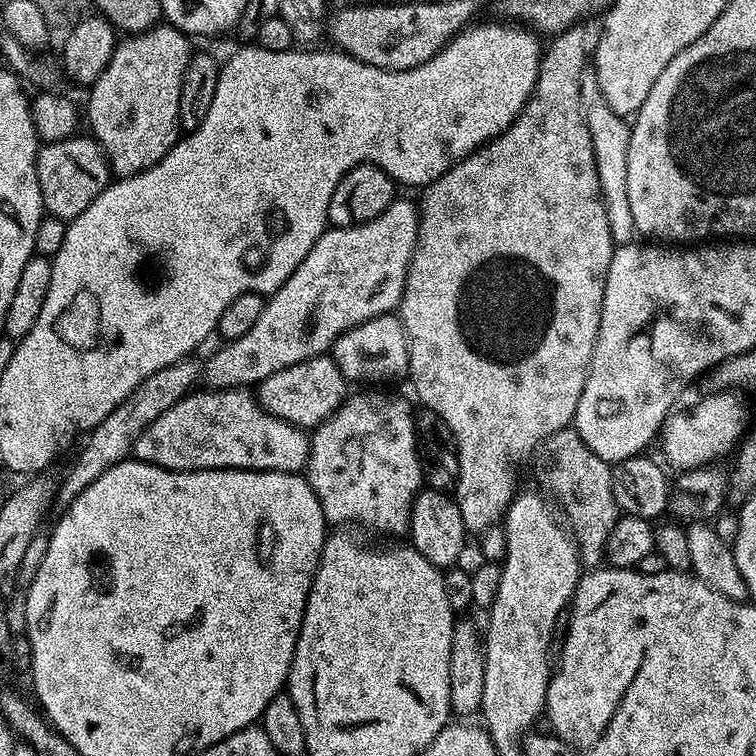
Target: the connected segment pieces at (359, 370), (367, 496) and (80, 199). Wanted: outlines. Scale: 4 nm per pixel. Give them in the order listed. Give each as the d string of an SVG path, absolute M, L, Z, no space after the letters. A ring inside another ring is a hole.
M394 314L367 320L340 335L330 354L344 378L350 382L386 382L408 371L409 348L404 324Z
M360 392L349 395L340 409L316 425L308 445L306 479L320 499L325 521L340 526L340 516L348 516L352 524L363 526L372 520L372 528L380 524L380 534L392 528L392 538L409 531L412 522L412 503L422 491L420 453L416 439L416 418L413 401L403 400L392 392Z
M77 134L62 142L44 144L36 153L38 186L42 190L44 211L55 220L70 221L78 218L102 190L110 183L108 159L97 140L88 134Z

